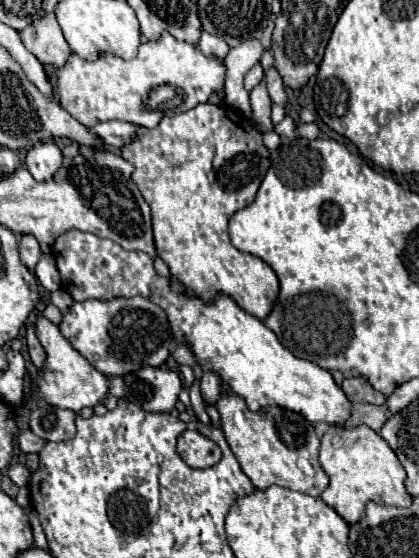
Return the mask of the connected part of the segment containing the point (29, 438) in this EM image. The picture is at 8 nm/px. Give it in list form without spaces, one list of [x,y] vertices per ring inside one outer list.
[[[27,430],[27,432],[21,432],[19,436],[17,436],[17,440],[19,440],[19,448],[23,450],[23,452],[41,452],[41,448],[43,448],[43,444],[45,444],[45,440],[43,438],[39,438],[39,436],[35,436],[31,430]]]

